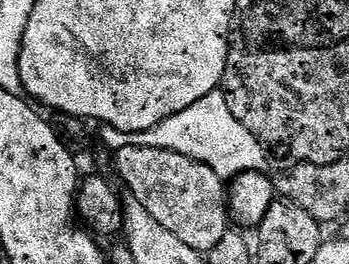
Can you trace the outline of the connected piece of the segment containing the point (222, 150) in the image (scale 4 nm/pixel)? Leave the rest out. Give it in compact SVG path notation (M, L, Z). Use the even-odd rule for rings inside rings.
M221 90L200 97L196 105L188 105L184 113L168 117L160 125L147 131L135 131L121 136L124 147L159 147L176 153L184 153L208 165L223 181L233 180L246 171L265 172L268 152L256 136L228 109L225 94Z

